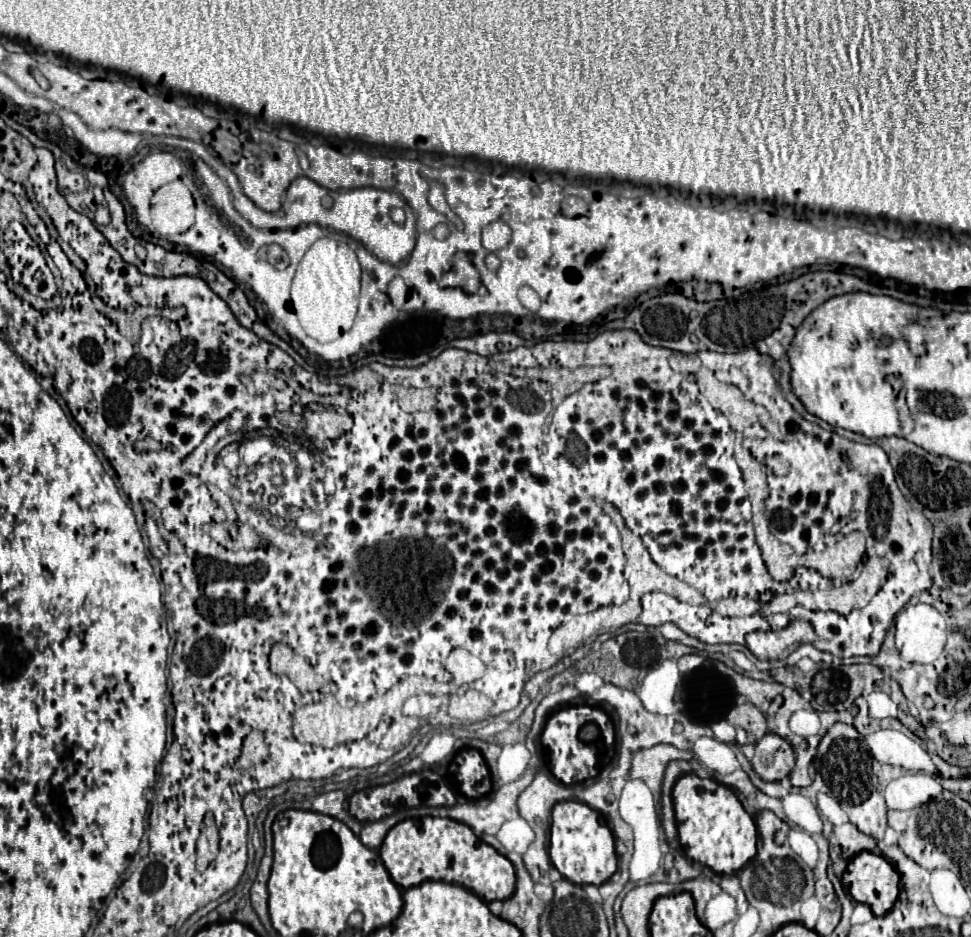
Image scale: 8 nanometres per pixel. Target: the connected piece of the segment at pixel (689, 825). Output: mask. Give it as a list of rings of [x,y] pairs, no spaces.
[[[684,774],[672,790],[678,840],[686,856],[702,866],[708,866],[720,876],[738,872],[756,854],[756,826],[752,816],[742,808],[736,794],[712,780],[696,774]]]

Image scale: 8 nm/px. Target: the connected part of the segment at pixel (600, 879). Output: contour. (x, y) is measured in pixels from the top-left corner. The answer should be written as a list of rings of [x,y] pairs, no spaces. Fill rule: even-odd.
[[[566,800],[558,802],[552,812],[552,828],[550,828],[550,860],[562,878],[584,886],[594,884],[600,886],[612,878],[618,870],[618,856],[614,852],[614,836],[608,828],[604,816],[590,806]]]

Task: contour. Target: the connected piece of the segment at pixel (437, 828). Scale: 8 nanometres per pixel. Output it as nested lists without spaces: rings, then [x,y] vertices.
[[[410,818],[396,824],[380,846],[380,856],[392,880],[400,888],[418,886],[426,880],[444,880],[472,890],[484,902],[508,900],[514,894],[514,868],[508,858],[484,844],[474,832],[452,818]]]

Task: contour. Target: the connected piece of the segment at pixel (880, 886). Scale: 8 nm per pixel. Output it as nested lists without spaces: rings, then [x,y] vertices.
[[[860,852],[848,862],[842,884],[856,902],[866,904],[876,916],[884,916],[898,898],[898,872],[872,852]]]

